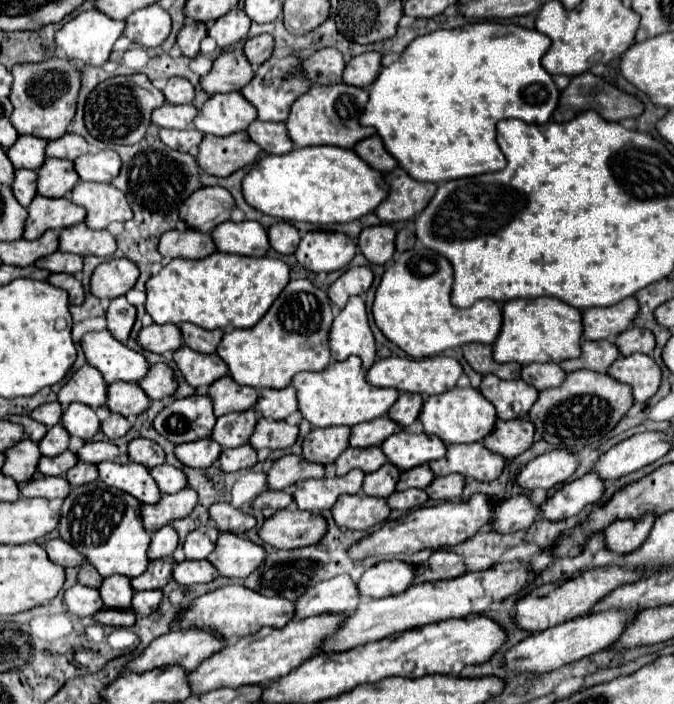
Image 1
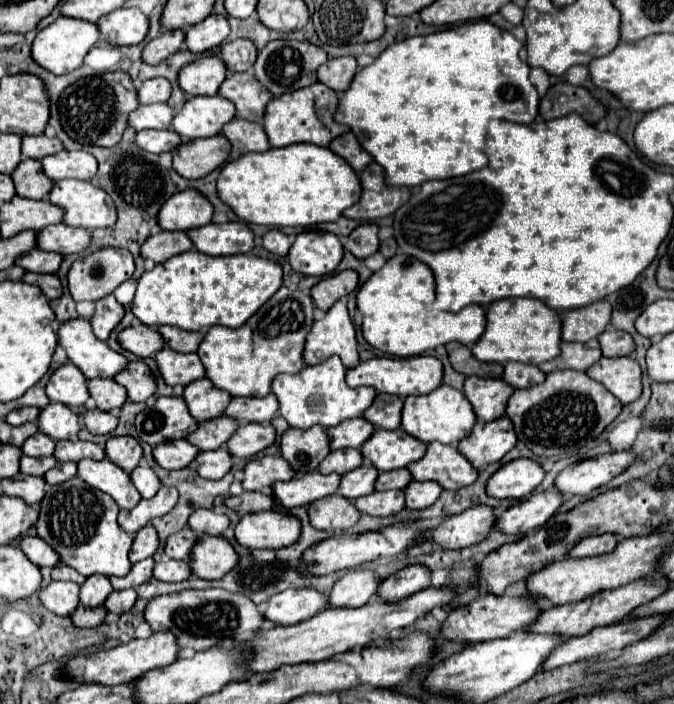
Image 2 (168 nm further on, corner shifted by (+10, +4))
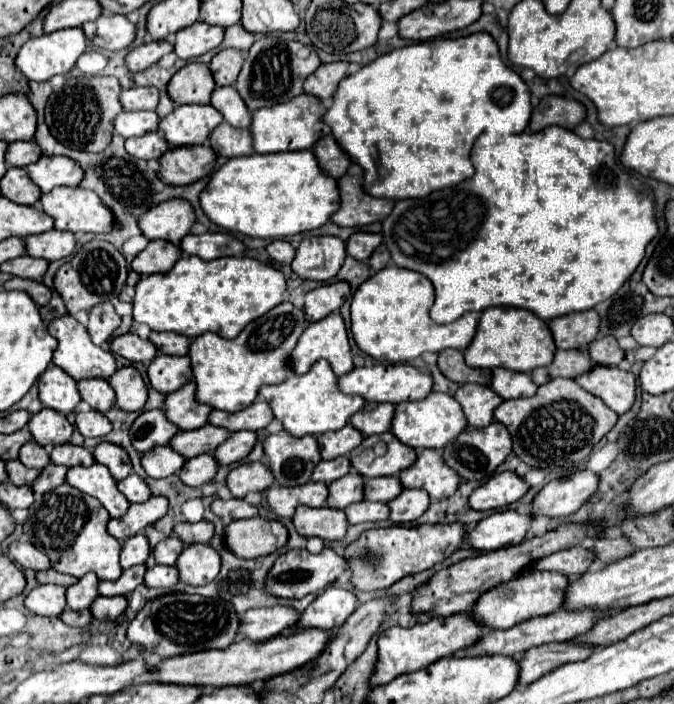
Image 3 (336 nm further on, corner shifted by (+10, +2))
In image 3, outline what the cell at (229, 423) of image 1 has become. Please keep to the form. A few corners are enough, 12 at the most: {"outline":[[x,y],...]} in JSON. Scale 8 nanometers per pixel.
{"outline":[[206,424],[176,434],[168,446],[188,460],[214,452],[228,430]]}

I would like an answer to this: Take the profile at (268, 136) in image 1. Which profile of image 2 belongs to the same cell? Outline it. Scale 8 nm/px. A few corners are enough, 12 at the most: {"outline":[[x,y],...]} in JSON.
{"outline":[[234,118],[222,134],[240,152],[270,148],[264,126]]}

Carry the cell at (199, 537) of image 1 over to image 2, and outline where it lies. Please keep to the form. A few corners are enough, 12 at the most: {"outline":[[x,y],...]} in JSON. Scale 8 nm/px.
{"outline":[[186,526],[166,540],[168,558],[190,560],[198,536]]}

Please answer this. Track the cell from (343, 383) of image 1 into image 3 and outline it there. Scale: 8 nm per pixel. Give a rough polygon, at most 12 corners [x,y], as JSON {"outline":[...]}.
{"outline":[[326,360],[258,396],[296,438],[340,430],[364,398]]}

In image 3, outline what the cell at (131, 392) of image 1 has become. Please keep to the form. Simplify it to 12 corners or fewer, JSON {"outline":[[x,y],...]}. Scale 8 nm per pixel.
{"outline":[[86,378],[78,382],[84,402],[96,412],[114,406],[108,380]]}

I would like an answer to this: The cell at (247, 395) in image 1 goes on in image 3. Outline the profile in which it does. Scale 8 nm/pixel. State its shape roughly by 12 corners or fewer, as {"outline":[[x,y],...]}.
{"outline":[[188,382],[164,400],[164,414],[180,430],[206,424],[210,408],[196,402]]}

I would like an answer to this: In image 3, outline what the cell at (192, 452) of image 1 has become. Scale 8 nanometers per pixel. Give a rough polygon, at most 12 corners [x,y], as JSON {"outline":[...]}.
{"outline":[[170,446],[142,454],[150,478],[168,478],[184,466],[184,458]]}

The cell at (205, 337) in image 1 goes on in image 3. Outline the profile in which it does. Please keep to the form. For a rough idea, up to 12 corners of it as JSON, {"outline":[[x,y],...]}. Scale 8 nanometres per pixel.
{"outline":[[150,332],[160,354],[186,356],[188,338],[172,332]]}

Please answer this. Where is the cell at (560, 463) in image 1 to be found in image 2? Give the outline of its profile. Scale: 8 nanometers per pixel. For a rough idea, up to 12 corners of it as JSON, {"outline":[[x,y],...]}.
{"outline":[[530,458],[504,464],[486,484],[494,498],[524,498],[546,470]]}

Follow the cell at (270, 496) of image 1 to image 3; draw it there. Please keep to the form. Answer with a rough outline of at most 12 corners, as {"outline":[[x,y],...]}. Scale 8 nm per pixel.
{"outline":[[216,498],[210,510],[224,520],[244,520],[258,514],[246,500]]}

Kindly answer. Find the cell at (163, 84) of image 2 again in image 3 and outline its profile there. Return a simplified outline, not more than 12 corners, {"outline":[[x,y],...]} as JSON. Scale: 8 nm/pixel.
{"outline":[[156,88],[120,94],[124,110],[156,110]]}

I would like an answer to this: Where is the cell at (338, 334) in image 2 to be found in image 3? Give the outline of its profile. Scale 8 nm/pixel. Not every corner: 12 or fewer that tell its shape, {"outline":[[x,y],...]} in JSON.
{"outline":[[338,312],[304,330],[290,366],[306,374],[320,358],[336,376],[354,368]]}

